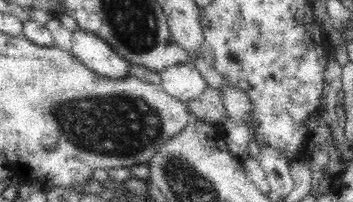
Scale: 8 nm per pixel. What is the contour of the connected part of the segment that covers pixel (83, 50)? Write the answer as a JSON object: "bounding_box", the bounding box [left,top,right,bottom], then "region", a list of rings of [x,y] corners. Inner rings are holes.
{"bounding_box":[72,30,130,80],"region":[[[84,30],[72,34],[72,55],[92,72],[108,79],[119,80],[129,75],[130,62],[120,57],[104,38]]]}

